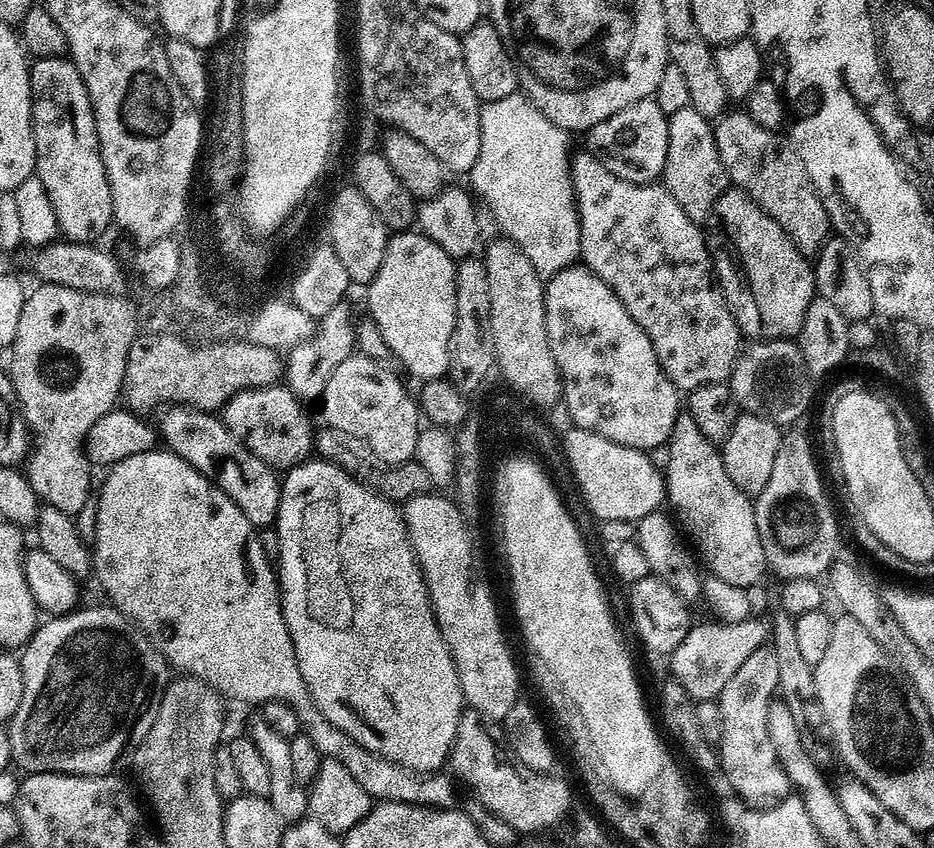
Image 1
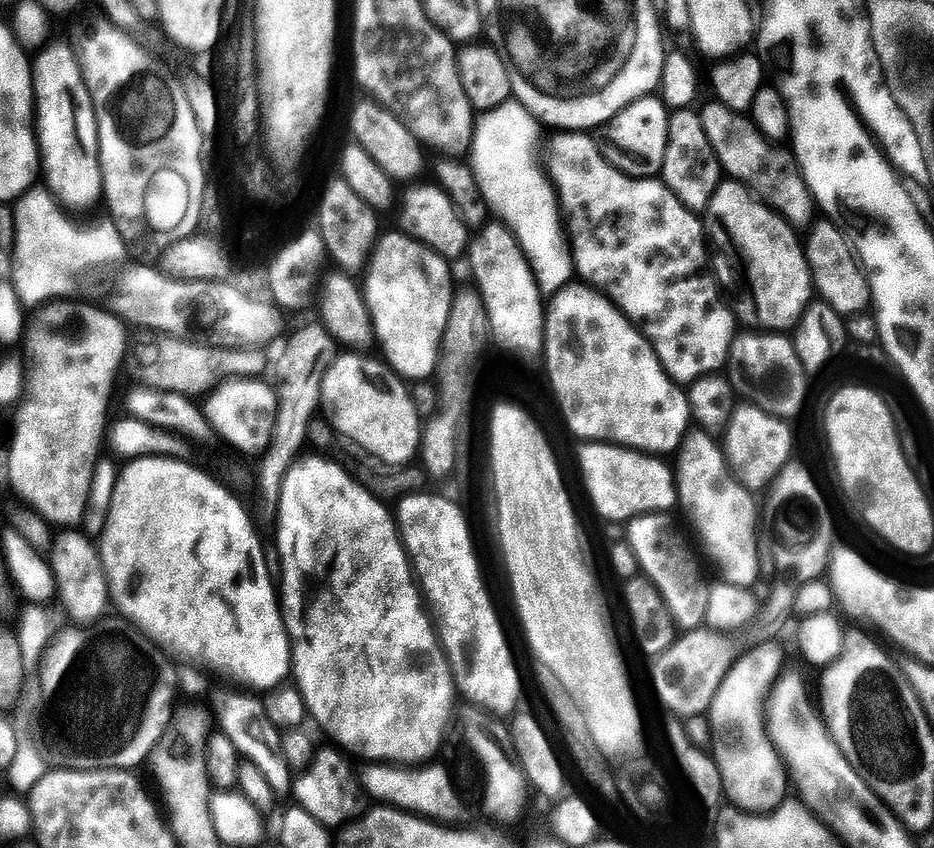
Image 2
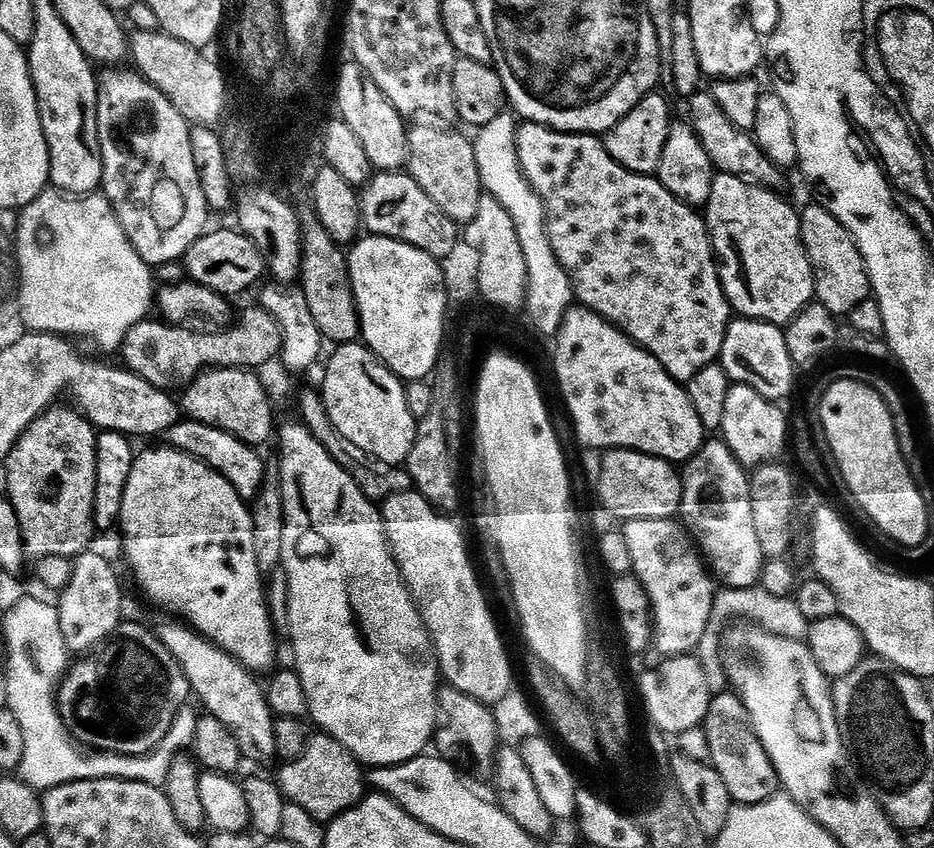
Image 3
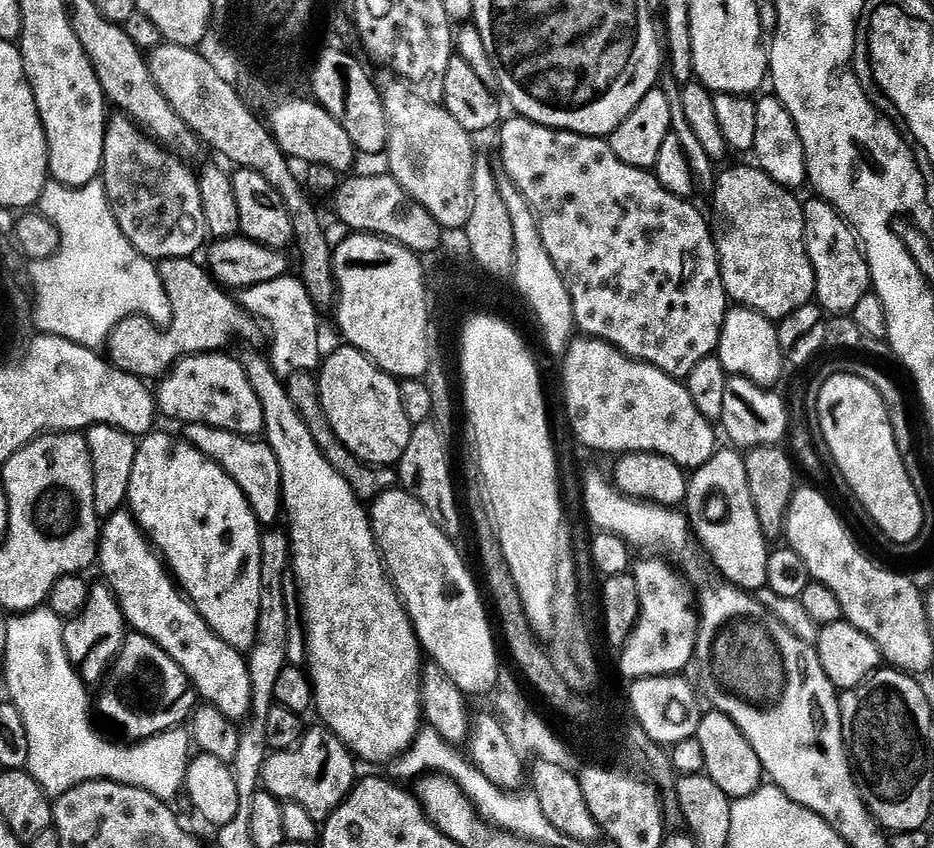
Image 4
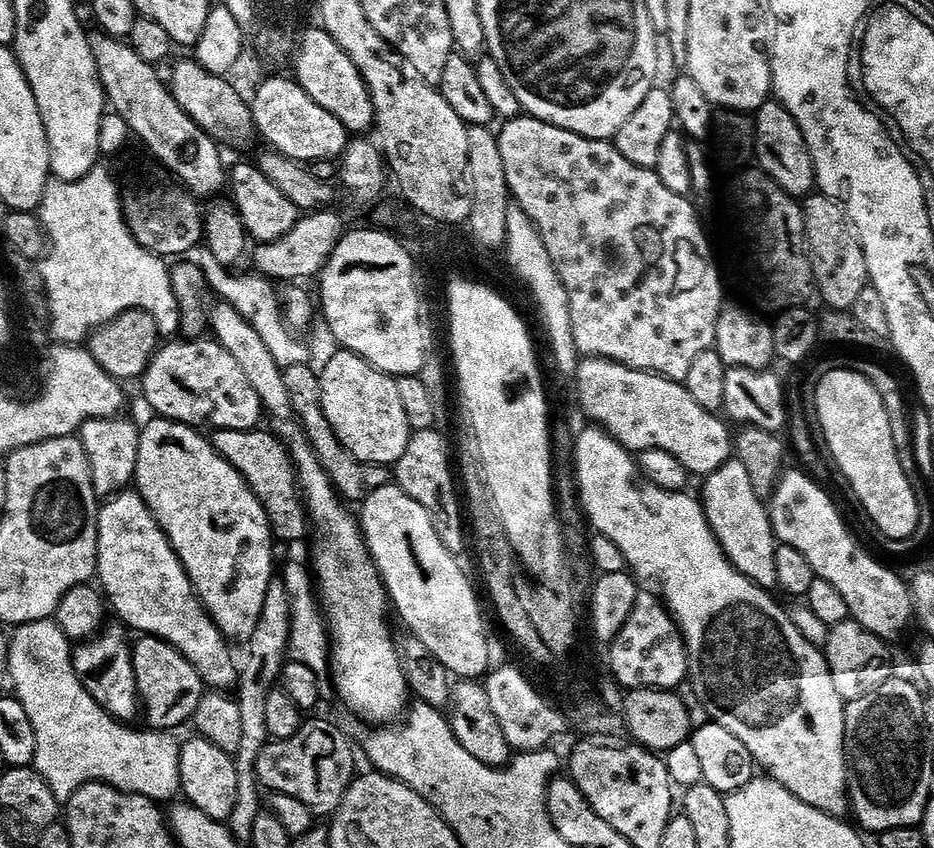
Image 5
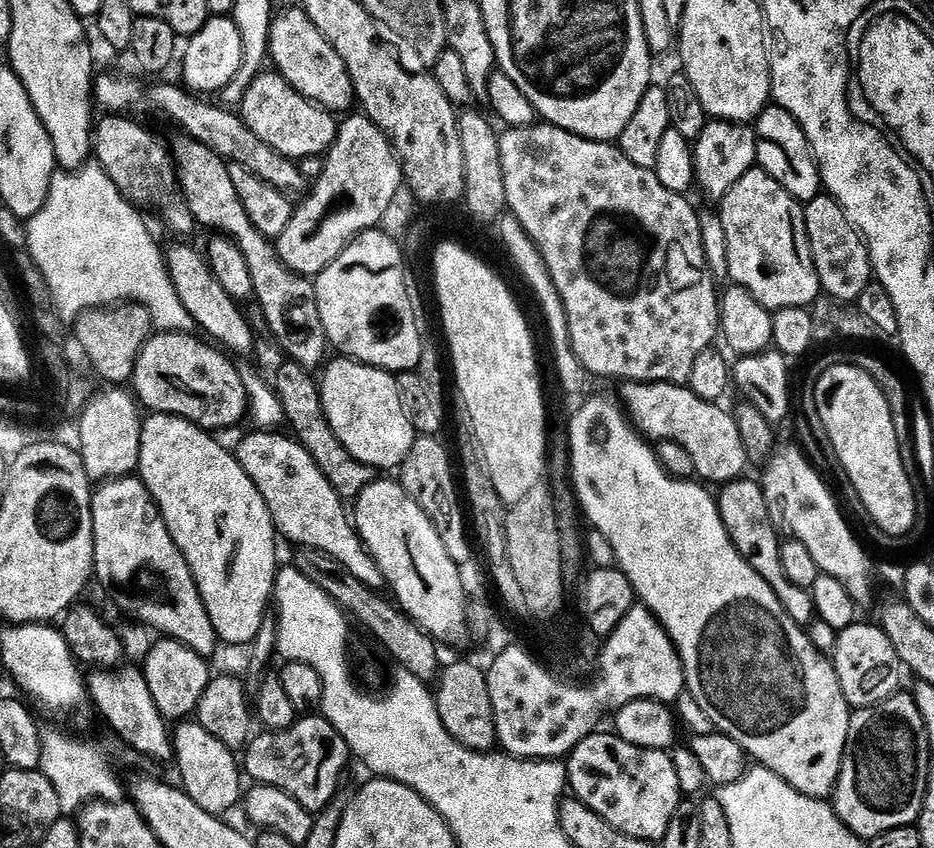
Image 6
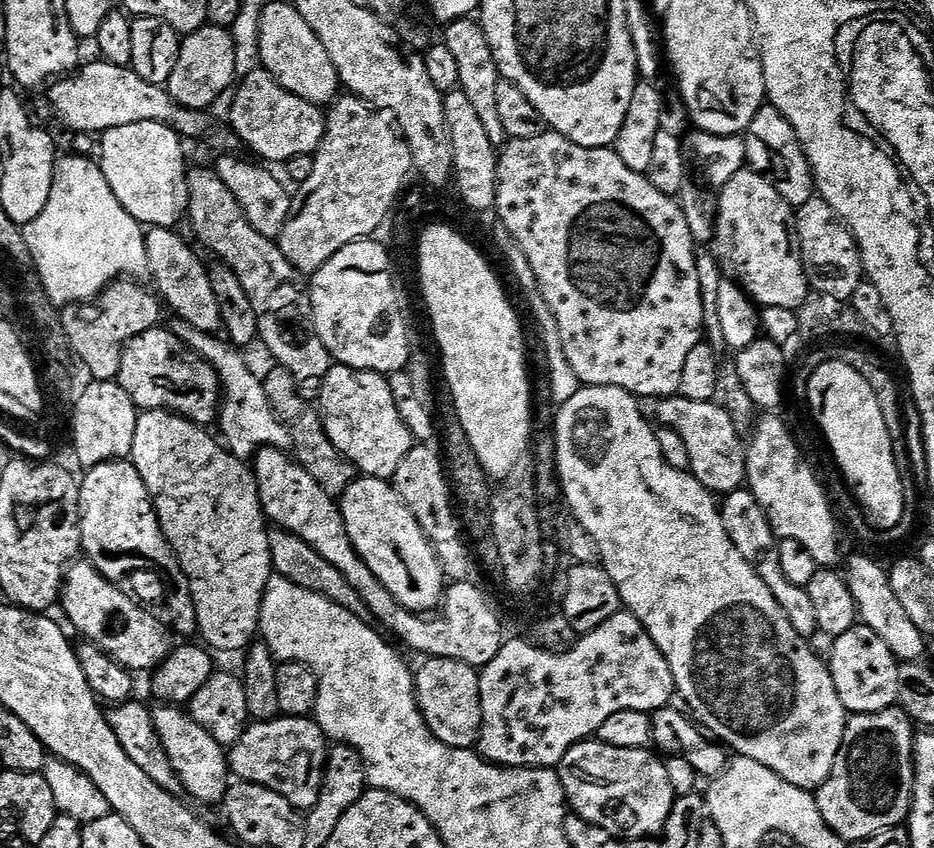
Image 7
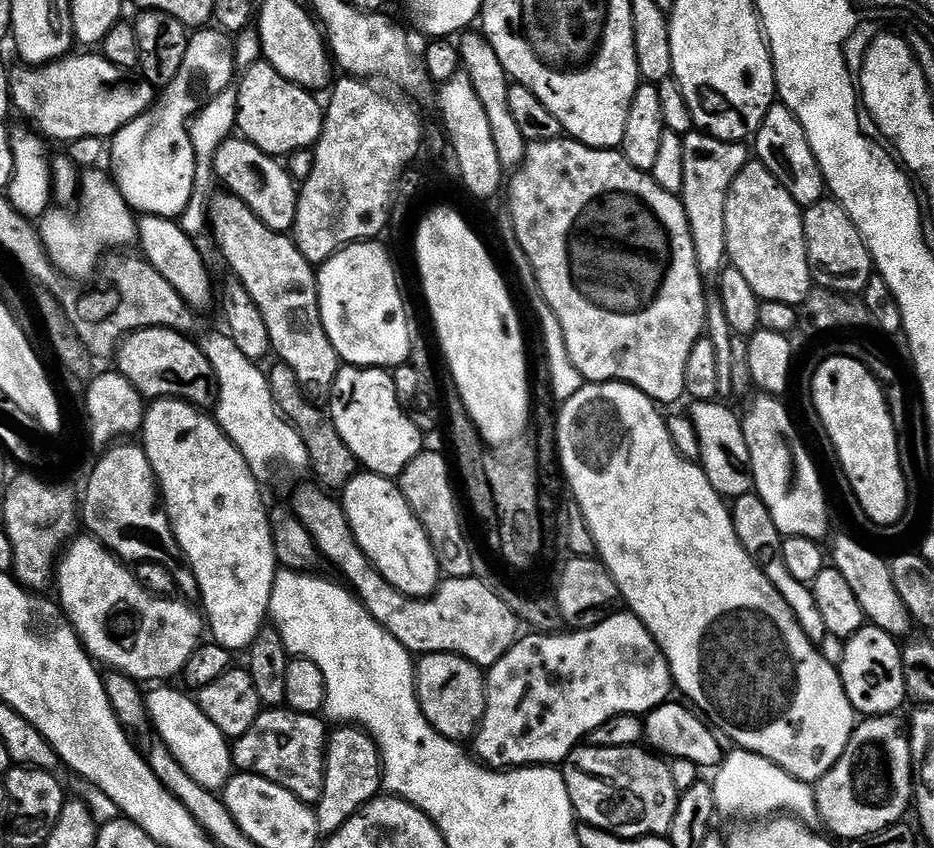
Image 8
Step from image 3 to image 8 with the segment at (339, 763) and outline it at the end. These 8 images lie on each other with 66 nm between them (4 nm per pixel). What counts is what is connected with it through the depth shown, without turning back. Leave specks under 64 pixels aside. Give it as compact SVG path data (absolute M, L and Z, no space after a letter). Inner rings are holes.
M284 706L261 711L254 726L235 737L231 745L232 763L241 773L266 778L290 790L305 804L315 805L324 789L324 757L328 755L330 735L323 723L319 715L307 716Z

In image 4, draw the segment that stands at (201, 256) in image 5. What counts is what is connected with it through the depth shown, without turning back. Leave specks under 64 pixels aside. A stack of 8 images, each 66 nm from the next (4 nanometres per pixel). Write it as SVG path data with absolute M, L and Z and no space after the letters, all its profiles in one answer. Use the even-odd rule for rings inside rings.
M287 274L270 282L241 289L238 302L269 328L270 340L271 336L273 340L270 351L272 368L281 379L287 380L296 373L315 371L321 365L320 314L301 278Z

